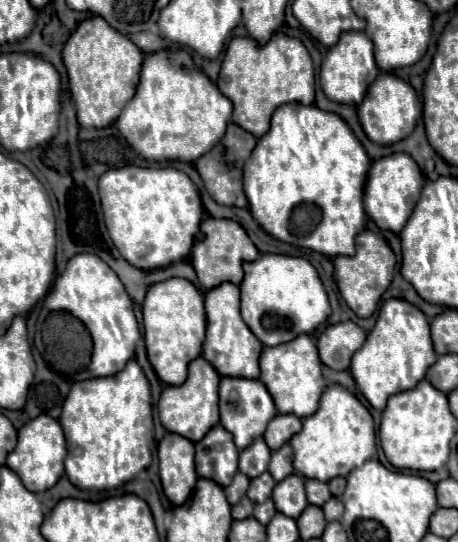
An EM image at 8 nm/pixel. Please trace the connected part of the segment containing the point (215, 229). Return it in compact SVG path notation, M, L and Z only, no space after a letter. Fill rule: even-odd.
M204 219L200 225L200 237L196 239L192 253L190 253L190 263L198 275L198 281L204 289L212 289L218 287L224 281L236 283L240 285L244 271L242 271L242 263L246 261L254 261L258 257L258 249L254 247L254 243L250 241L250 237L246 235L246 231L230 219Z

